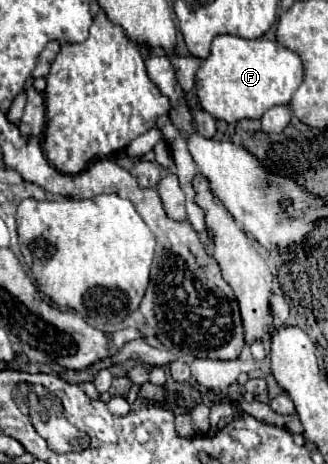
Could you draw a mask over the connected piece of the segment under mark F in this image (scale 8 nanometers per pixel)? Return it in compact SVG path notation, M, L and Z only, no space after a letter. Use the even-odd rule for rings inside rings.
M217 35L211 43L211 55L197 69L197 85L195 95L199 99L199 107L205 109L215 119L223 119L227 123L235 123L241 119L259 119L267 109L275 105L289 105L293 93L301 85L303 67L299 55L281 47L277 41L267 39L243 39L235 35Z

